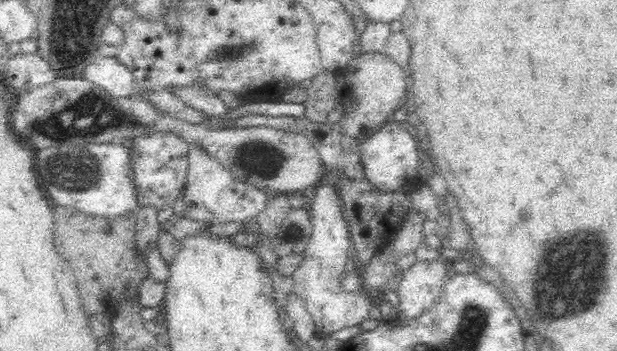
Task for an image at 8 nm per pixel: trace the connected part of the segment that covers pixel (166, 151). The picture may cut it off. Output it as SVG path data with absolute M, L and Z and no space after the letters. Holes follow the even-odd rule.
M158 134L140 137L132 141L130 149L135 166L135 183L137 186L137 202L151 202L158 208L171 204L179 194L178 190L186 184L188 160L188 143L173 134ZM137 142L136 146L133 146Z

